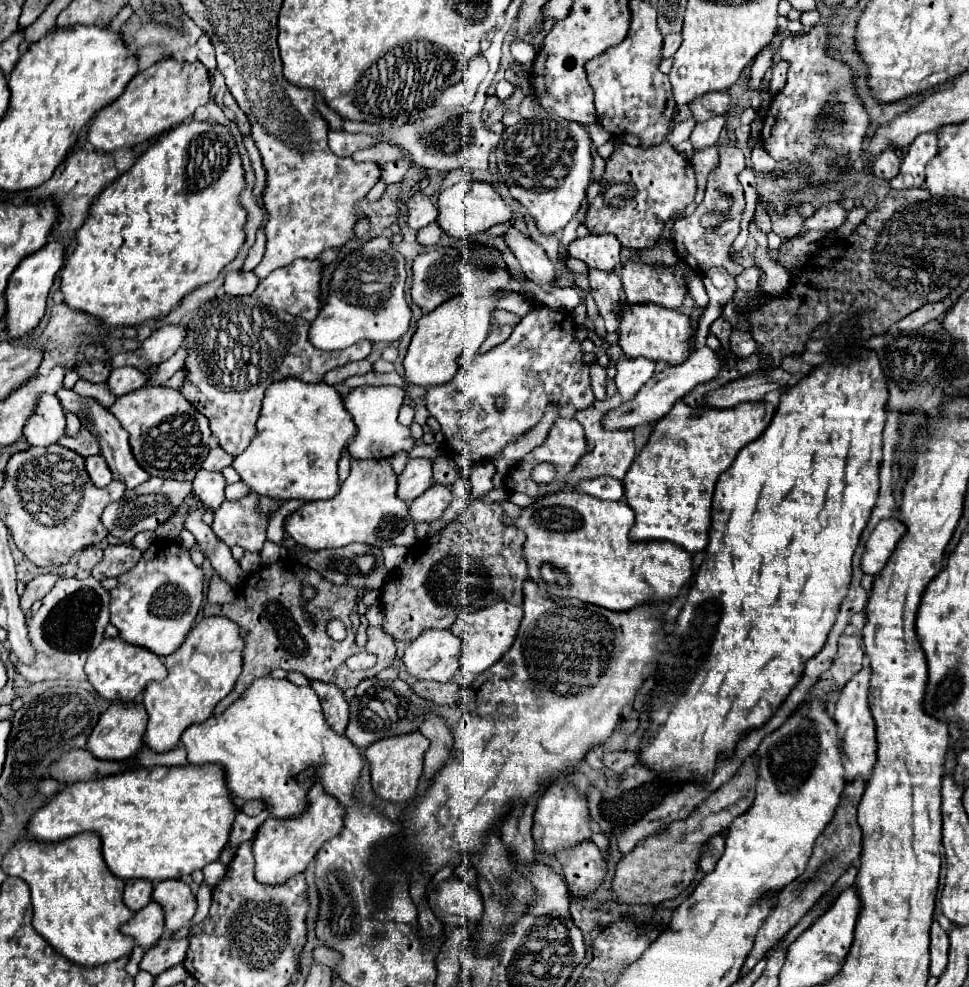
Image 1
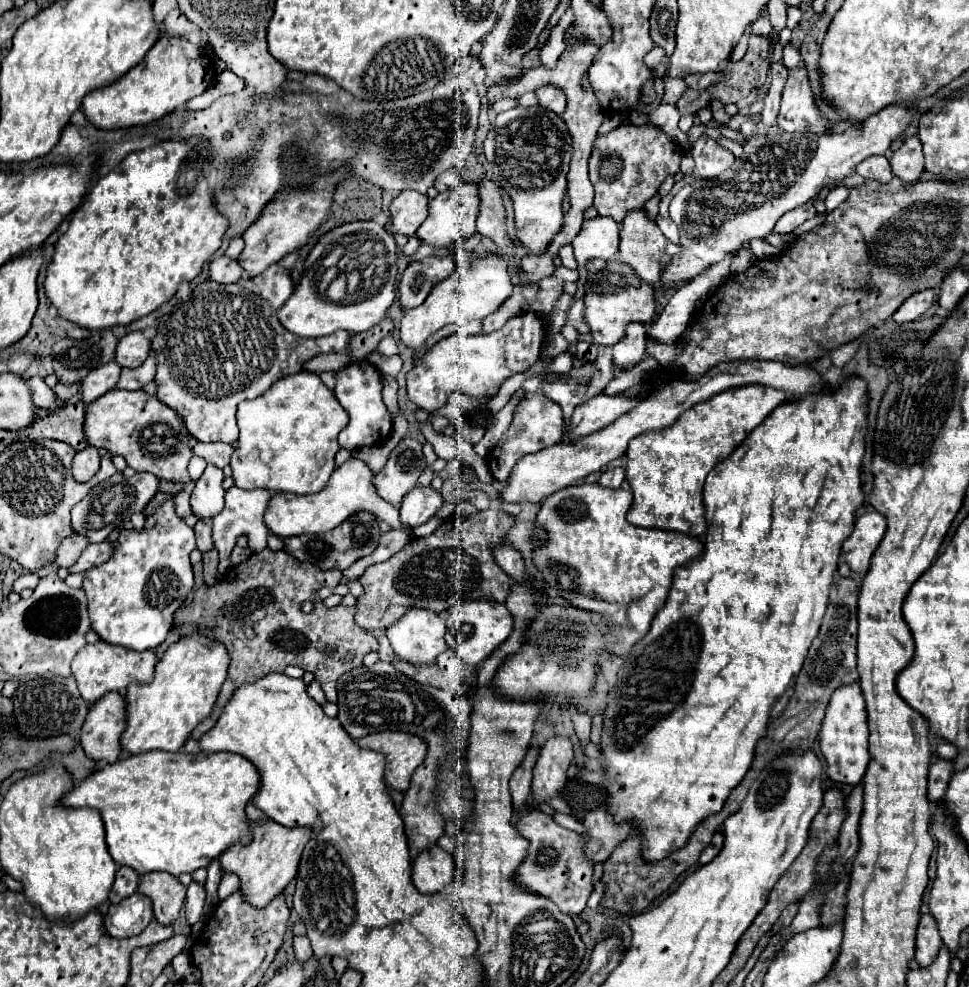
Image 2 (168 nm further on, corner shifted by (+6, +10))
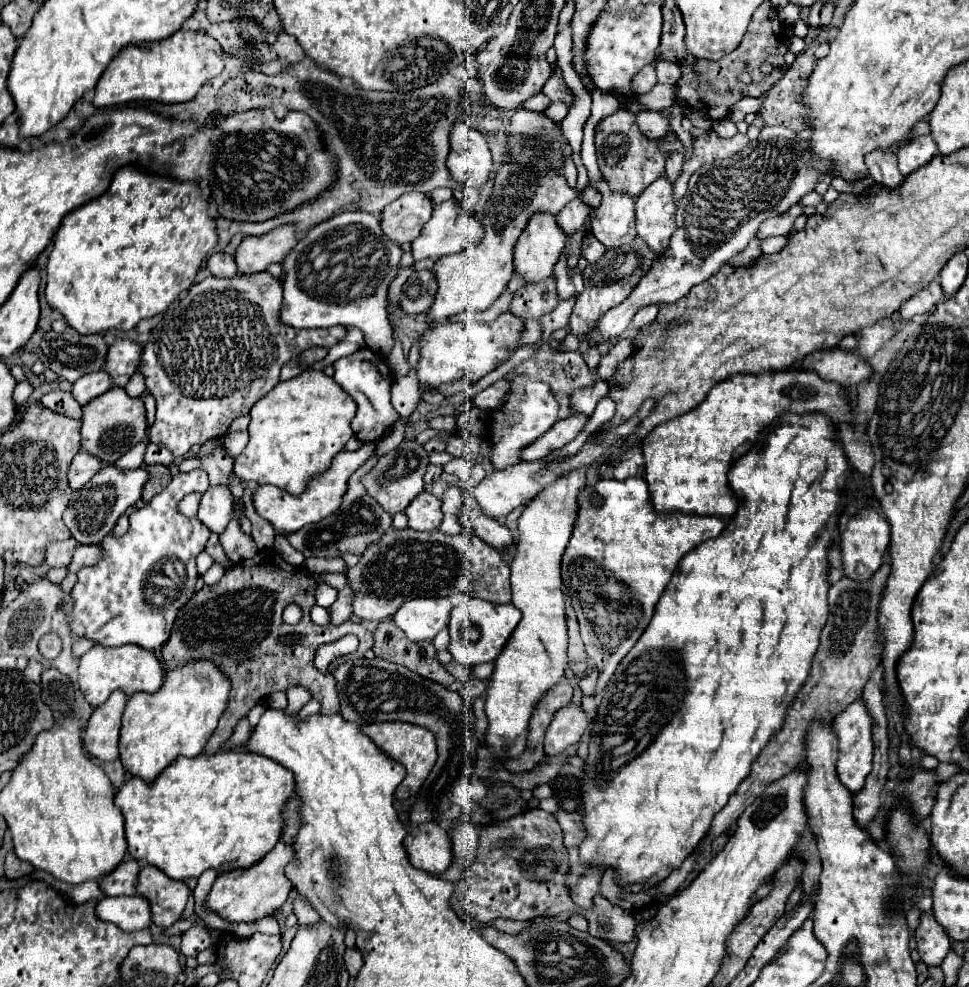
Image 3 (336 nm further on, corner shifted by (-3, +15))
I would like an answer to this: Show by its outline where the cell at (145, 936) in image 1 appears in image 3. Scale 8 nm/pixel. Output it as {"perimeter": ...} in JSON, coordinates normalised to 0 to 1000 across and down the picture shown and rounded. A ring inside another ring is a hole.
{"perimeter":[[[107,909],[99,917],[99,925],[103,931],[122,937],[128,943],[144,943],[155,939],[155,915],[144,909]]]}

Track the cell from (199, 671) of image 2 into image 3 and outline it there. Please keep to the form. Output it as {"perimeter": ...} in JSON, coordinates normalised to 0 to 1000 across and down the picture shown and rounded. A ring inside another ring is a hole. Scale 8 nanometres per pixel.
{"perimeter":[[[204,670],[204,672],[194,672],[186,678],[173,680],[167,696],[161,702],[136,704],[130,712],[130,718],[126,724],[126,741],[124,741],[124,771],[128,779],[136,787],[147,787],[151,793],[157,793],[184,765],[190,765],[190,767],[206,765],[211,761],[215,747],[223,739],[227,724],[233,718],[235,700],[237,700],[235,686],[217,670]]]}

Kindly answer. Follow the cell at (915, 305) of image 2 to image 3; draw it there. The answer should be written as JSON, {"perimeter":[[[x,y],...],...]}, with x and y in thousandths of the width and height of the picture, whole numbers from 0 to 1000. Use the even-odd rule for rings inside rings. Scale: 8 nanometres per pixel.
{"perimeter":[[[964,283],[956,291],[951,291],[943,301],[939,301],[937,305],[931,307],[929,319],[931,319],[931,323],[941,323],[943,319],[960,317],[972,303],[974,303],[974,295],[972,295],[970,287]]]}

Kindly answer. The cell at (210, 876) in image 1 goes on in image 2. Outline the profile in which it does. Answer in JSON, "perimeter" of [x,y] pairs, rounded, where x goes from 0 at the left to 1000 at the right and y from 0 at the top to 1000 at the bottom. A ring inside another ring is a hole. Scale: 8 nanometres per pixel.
{"perimeter":[[[197,894],[193,898],[193,936],[199,938],[201,934],[205,934],[205,930],[209,928],[209,918],[212,918],[212,910],[214,910],[214,902],[209,896],[205,894]]]}

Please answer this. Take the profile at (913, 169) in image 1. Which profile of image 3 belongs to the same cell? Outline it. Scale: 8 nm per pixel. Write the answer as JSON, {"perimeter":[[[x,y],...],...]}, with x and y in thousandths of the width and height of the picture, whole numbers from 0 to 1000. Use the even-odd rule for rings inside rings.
{"perimeter":[[[960,137],[958,139],[943,139],[941,143],[937,143],[925,151],[927,169],[929,169],[931,177],[939,177],[947,169],[956,167],[964,157],[968,157],[968,151],[966,151],[966,145],[962,143]]]}

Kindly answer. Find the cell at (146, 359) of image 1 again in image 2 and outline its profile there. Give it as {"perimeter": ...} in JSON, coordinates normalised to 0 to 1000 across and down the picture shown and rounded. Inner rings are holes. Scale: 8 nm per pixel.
{"perimeter":[[[133,336],[129,338],[119,355],[119,367],[127,373],[143,373],[156,357],[156,342],[148,336]]]}

